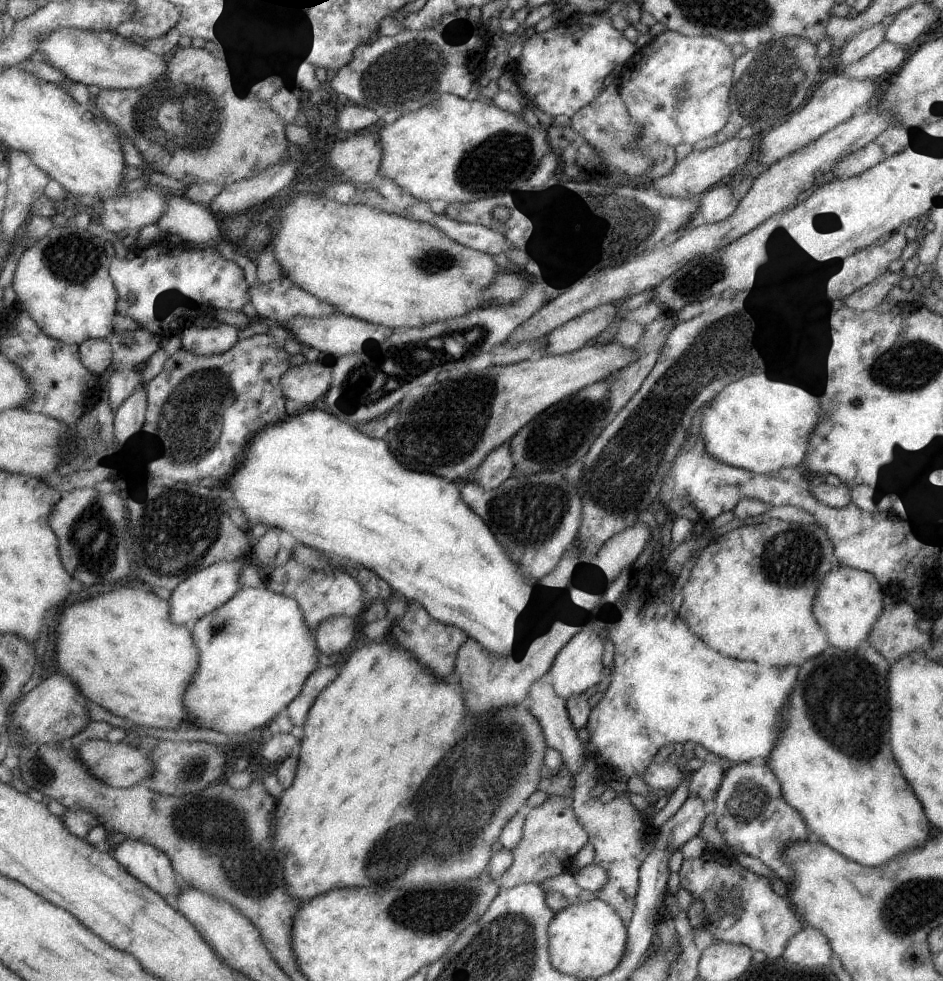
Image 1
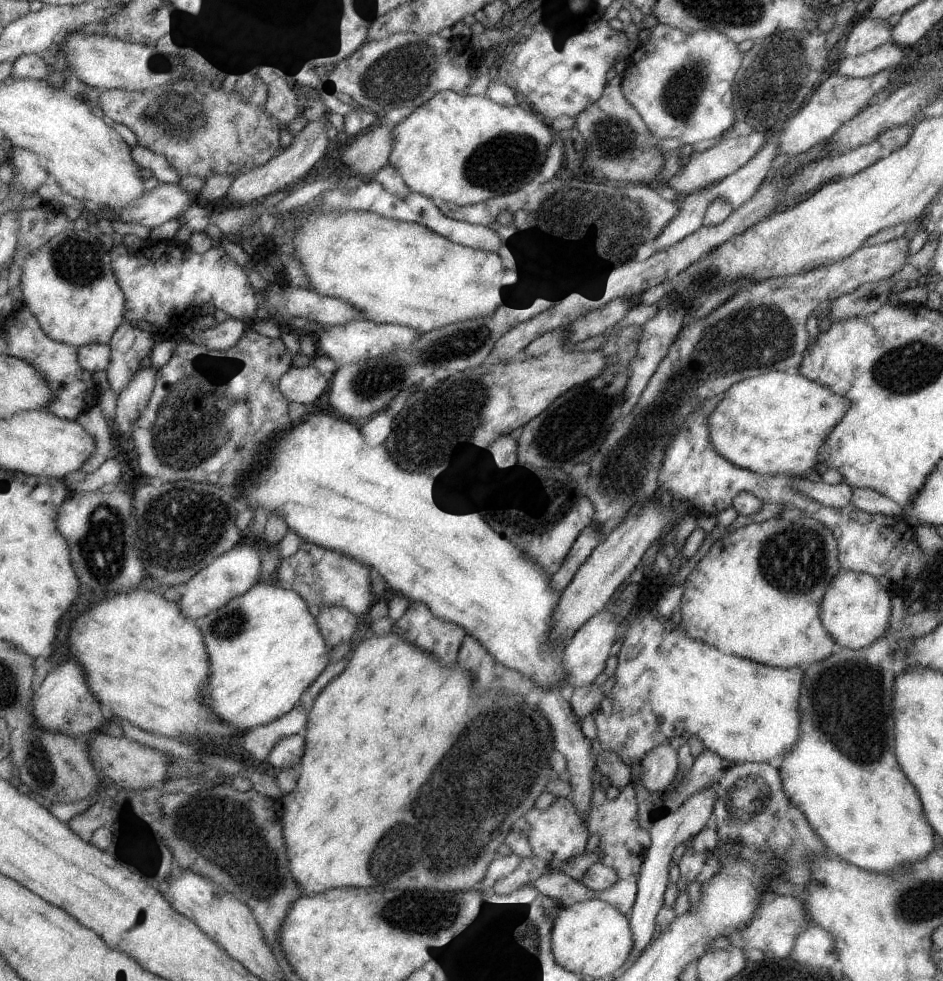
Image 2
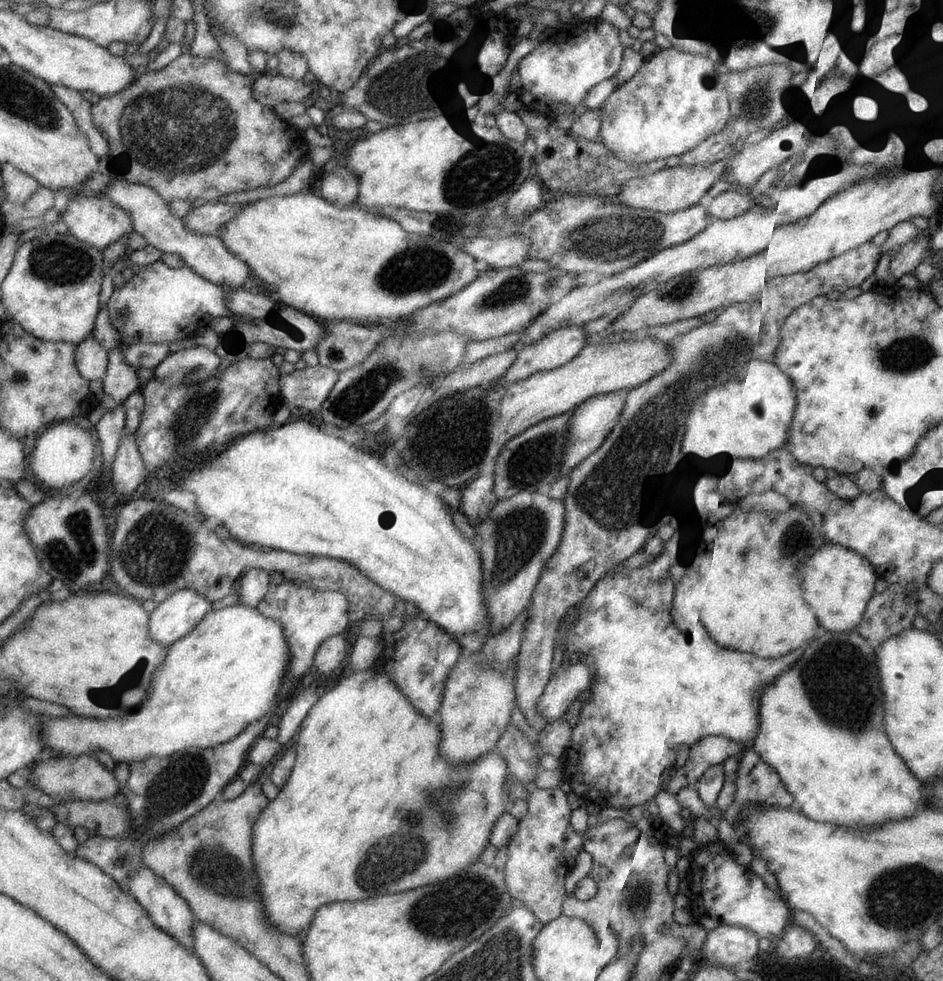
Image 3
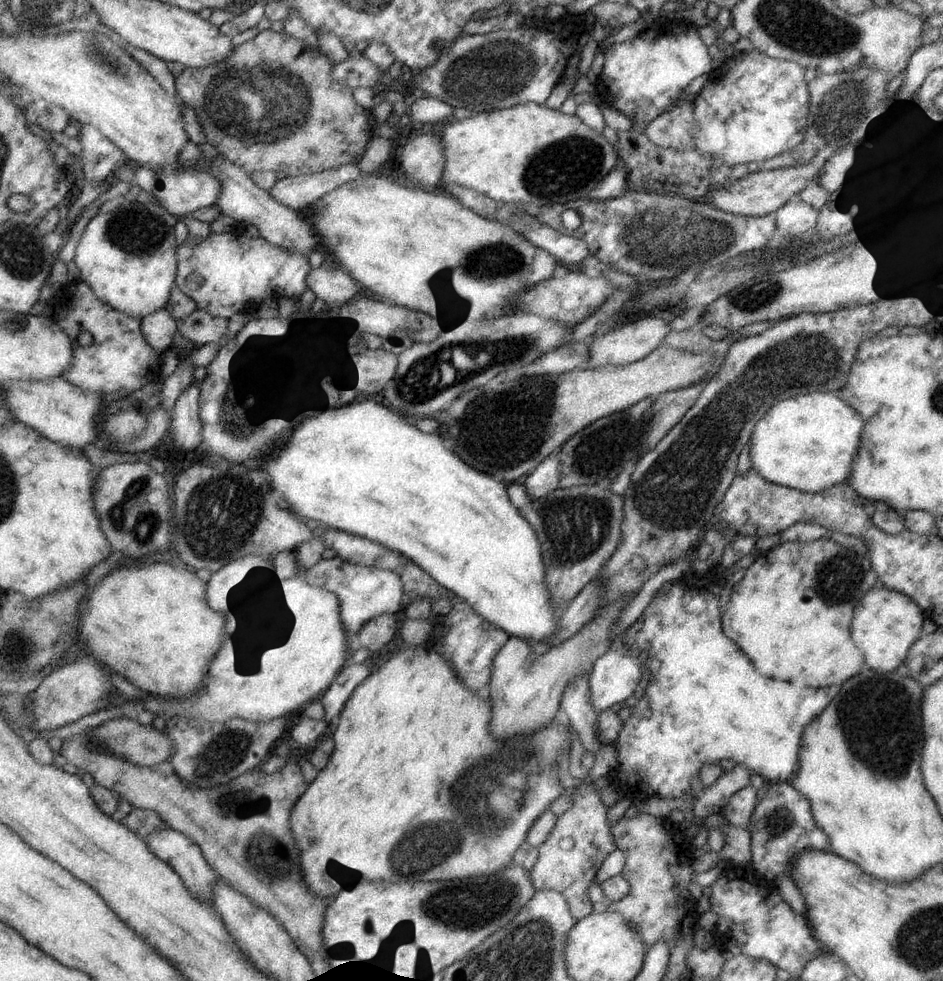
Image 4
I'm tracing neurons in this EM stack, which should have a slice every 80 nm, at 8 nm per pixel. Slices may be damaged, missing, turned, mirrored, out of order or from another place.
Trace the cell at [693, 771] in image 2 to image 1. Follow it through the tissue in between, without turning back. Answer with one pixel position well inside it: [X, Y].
[704, 784]

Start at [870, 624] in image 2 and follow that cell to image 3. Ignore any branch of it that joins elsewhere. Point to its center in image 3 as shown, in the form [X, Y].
[838, 584]

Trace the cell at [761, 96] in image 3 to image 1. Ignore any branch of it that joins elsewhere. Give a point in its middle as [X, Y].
[767, 84]

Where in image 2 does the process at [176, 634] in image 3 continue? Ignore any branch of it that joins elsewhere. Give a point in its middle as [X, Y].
[230, 575]

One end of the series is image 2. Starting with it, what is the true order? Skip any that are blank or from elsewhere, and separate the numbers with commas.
2, 1, 4, 3

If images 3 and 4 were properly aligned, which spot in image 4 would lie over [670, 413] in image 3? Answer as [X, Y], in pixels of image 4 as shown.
[731, 418]

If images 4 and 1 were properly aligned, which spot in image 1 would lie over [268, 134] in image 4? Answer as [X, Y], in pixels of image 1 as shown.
[192, 150]

